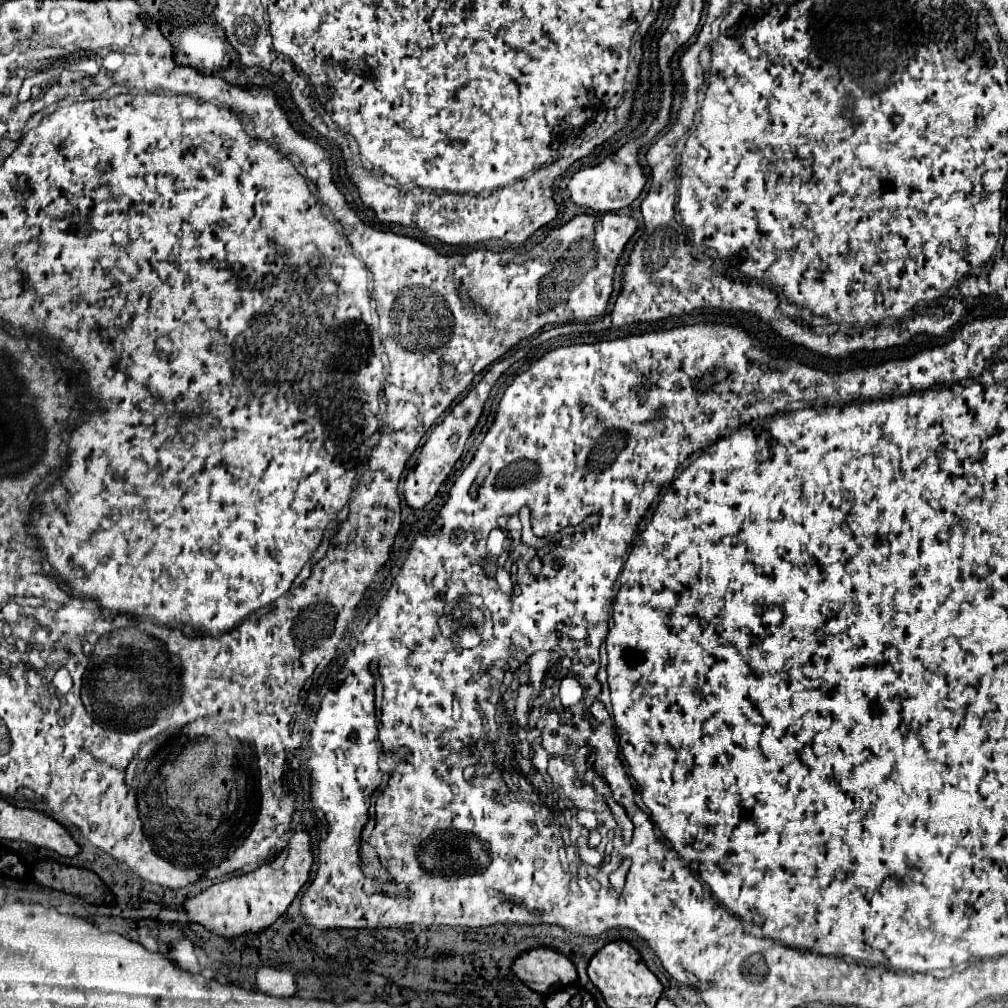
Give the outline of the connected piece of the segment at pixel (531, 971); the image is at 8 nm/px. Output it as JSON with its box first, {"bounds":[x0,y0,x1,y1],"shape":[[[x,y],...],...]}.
{"bounds":[512,946,578,994],"shape":[[[538,946],[518,954],[512,972],[538,994],[548,994],[578,980],[574,962],[552,946]]]}

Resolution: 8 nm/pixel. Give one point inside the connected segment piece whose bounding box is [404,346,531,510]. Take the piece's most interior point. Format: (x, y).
(445, 445)

